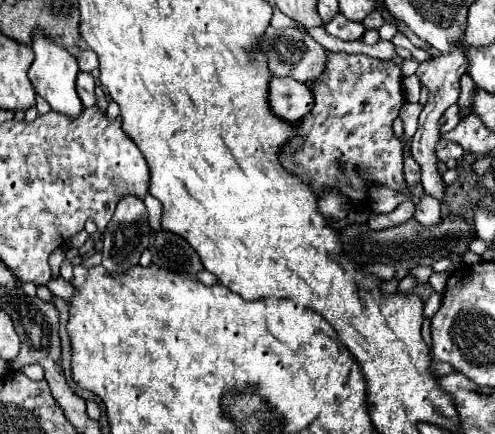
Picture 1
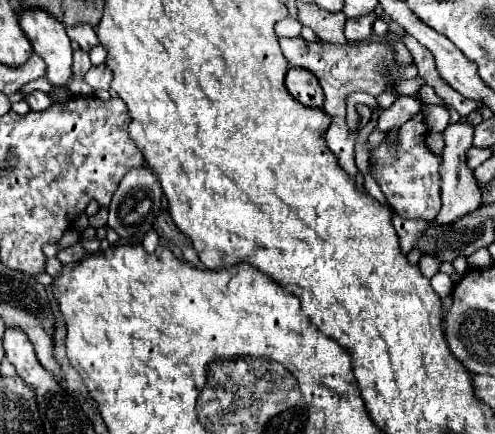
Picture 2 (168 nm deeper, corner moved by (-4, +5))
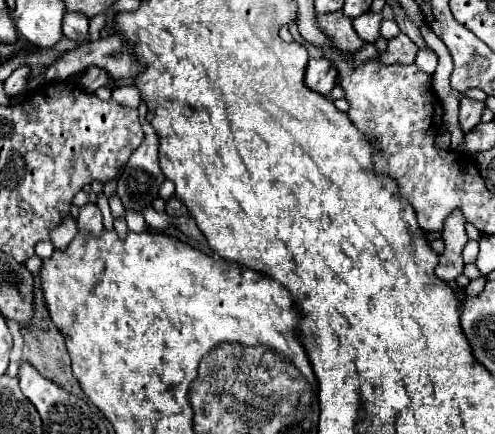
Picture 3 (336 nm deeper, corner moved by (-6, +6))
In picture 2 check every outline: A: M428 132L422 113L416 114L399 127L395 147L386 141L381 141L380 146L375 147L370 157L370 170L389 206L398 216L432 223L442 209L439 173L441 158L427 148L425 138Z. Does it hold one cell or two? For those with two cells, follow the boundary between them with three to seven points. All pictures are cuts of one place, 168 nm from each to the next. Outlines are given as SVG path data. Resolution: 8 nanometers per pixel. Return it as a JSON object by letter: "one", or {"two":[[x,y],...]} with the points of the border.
{"A":"one"}

